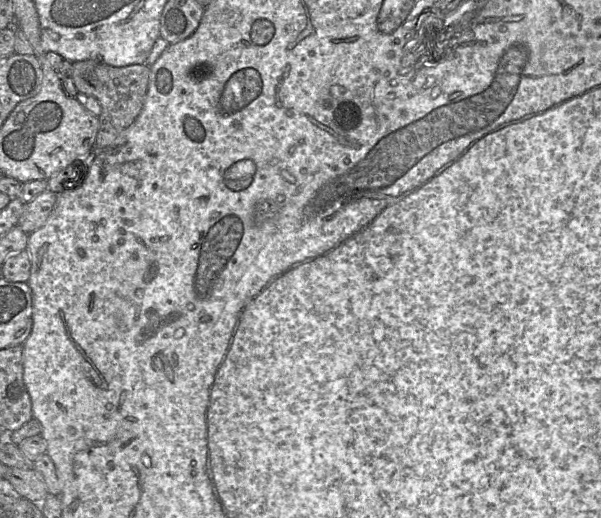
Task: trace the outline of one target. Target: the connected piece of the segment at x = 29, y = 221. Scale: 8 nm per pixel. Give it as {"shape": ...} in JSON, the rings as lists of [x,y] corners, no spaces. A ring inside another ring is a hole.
{"shape":[[[46,190],[37,195],[31,202],[24,204],[18,227],[30,234],[42,227],[50,216],[57,194]]]}

